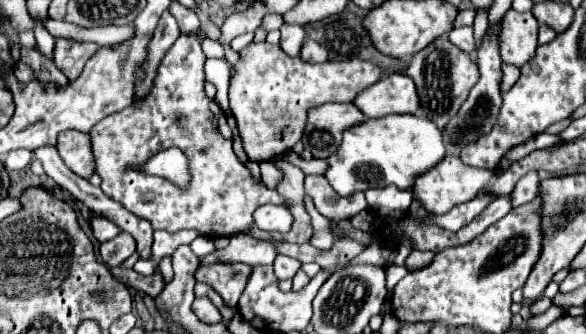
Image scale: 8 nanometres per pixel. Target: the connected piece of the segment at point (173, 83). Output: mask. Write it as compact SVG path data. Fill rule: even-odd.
M202 31L198 35L180 35L172 49L166 53L164 61L160 63L158 75L154 79L154 87L146 101L132 105L120 113L104 117L96 127L92 127L92 149L96 155L96 173L102 177L102 191L116 199L118 203L124 203L128 211L134 215L148 219L154 229L164 231L180 231L180 229L198 229L202 235L216 239L216 237L230 237L236 233L242 233L254 219L252 213L256 207L264 203L276 203L284 205L284 199L278 195L278 191L268 189L264 183L256 183L250 175L250 171L238 161L238 157L232 151L232 131L226 123L224 111L204 93L204 53L200 47L202 37L206 37ZM168 147L180 147L188 159L190 159L190 171L192 171L192 183L186 191L180 191L170 181L162 177L150 177L136 171L130 171L130 163L146 163L154 153L168 149Z

